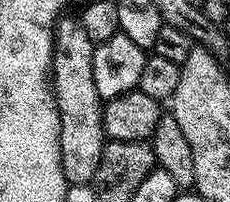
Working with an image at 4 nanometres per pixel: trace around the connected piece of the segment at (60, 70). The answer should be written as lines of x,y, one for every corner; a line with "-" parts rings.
60,17
55,31
55,52
51,55
51,76
55,92
55,106
59,109
61,120
61,168
65,172
65,180
68,186
92,185
97,176
97,168
101,164
103,147
109,139
103,131
104,99
97,92
97,80
93,80
93,52
96,43
89,40
85,28
74,17

